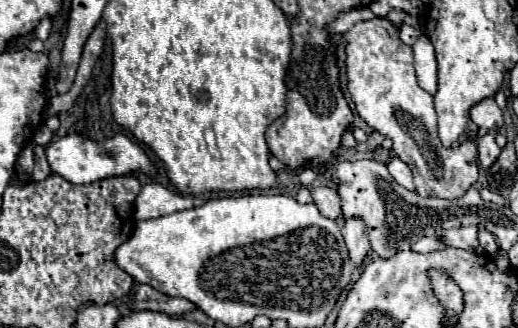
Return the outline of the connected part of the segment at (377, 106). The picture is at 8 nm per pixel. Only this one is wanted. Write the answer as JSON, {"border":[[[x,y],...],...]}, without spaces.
{"border":[[[376,17],[372,21],[360,21],[344,37],[348,41],[348,91],[352,93],[358,115],[370,129],[394,141],[394,151],[410,167],[416,191],[422,197],[462,197],[478,179],[476,131],[456,147],[442,147],[436,133],[438,115],[432,105],[432,95],[418,85],[412,49],[400,41],[398,27],[388,19]]]}

